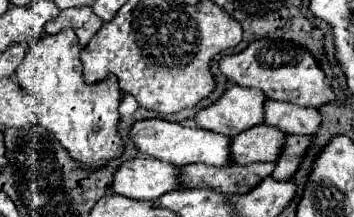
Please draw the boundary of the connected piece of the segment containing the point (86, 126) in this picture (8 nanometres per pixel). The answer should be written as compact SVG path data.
M66 28L64 32L60 32L56 36L44 36L36 44L32 44L30 50L26 52L22 64L16 68L16 78L18 78L16 84L38 102L38 110L36 110L38 124L42 128L46 128L50 134L54 134L56 140L62 144L62 148L66 148L66 152L76 162L80 162L82 168L92 172L92 168L98 170L108 160L124 154L124 142L118 134L118 126L120 126L118 106L122 102L122 92L120 92L116 80L104 80L104 84L92 84L92 86L84 84L78 36L70 28Z

